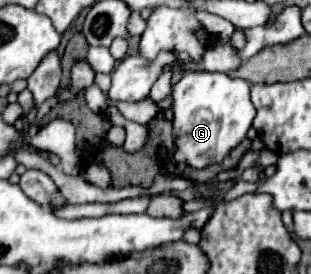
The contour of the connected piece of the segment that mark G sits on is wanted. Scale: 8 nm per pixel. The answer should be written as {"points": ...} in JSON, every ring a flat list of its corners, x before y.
{"points":[[181,68,181,78,171,86,173,110,173,140,175,152,189,168,207,168,219,164,247,136,255,118,255,108,249,98,251,84,241,78,231,78,223,72,193,72]]}

